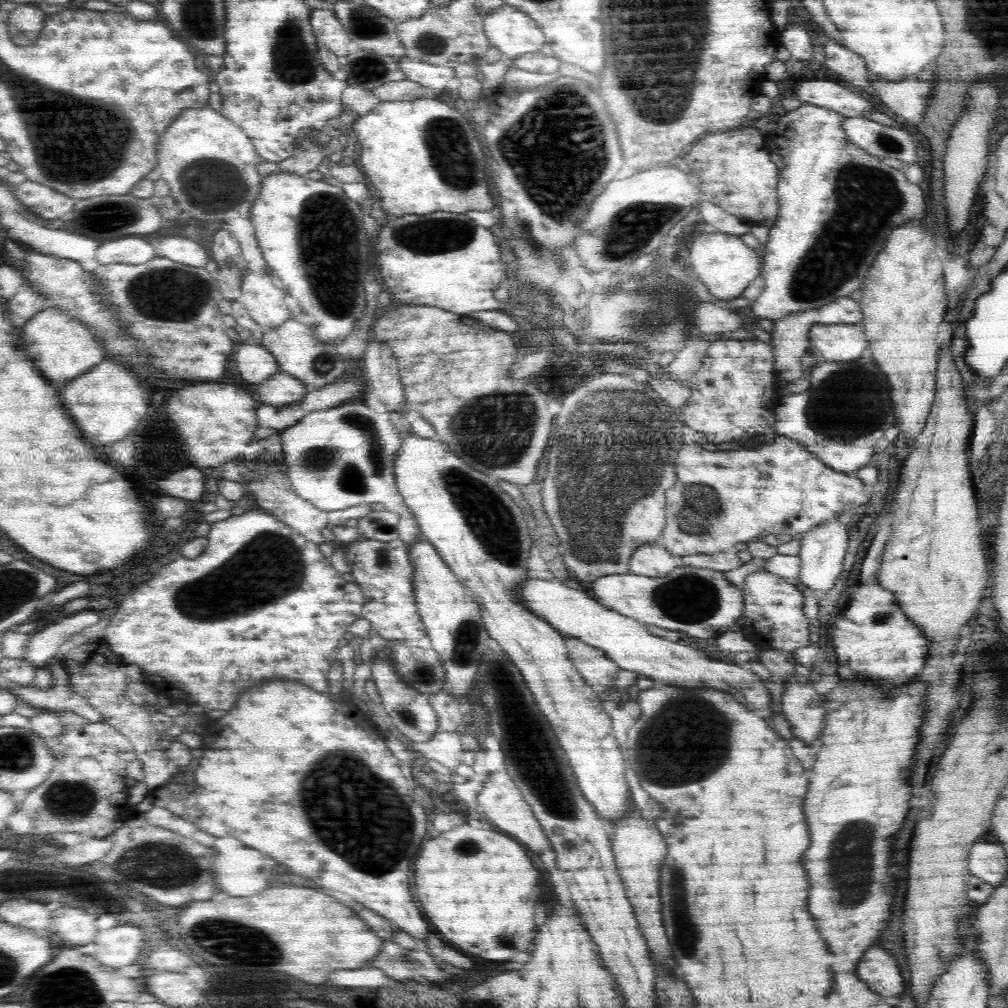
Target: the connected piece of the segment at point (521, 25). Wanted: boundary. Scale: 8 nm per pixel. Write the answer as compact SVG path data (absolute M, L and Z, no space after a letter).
M505 4L490 10L481 18L480 24L491 46L498 48L506 61L526 53L547 50L541 28L528 13L515 6Z

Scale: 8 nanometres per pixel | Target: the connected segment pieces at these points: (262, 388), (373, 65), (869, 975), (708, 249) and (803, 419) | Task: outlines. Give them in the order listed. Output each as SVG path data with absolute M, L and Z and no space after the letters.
M285 372L276 373L258 384L256 400L260 400L260 404L278 407L302 401L307 392L306 385L298 378Z
M364 49L348 54L345 68L341 73L347 85L365 87L372 90L387 82L401 81L406 75L400 68L397 57L375 53Z
M870 948L856 966L858 978L868 983L868 988L878 992L887 1001L894 1001L904 992L904 979L894 957L882 948Z
M709 230L695 234L690 250L685 253L687 264L697 273L700 282L706 285L710 294L720 301L742 297L746 287L761 277L762 259L754 249L748 247L740 235L724 234Z
M863 356L857 358L855 361L846 362L821 360L821 362L814 366L814 368L810 368L807 371L807 377L810 381L810 386L804 392L787 395L785 397L779 397L778 405L774 408L776 417L774 430L778 435L782 435L788 439L794 439L794 441L798 441L802 447L806 448L808 451L812 451L812 454L816 455L816 457L824 461L824 465L832 467L832 469L843 473L853 474L859 468L862 468L868 464L869 459L874 453L874 446L876 446L876 442L878 442L880 438L884 438L884 436L886 436L886 430L890 430L890 428L895 426L896 422L898 421L894 416L893 401L890 398L890 394L893 391L892 387L890 387L888 384L888 380L886 380L884 372L882 372L882 370L876 366L874 360L872 358Z

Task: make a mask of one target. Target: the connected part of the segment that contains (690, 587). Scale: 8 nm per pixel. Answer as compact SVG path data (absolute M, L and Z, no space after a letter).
M680 566L666 576L648 578L633 572L606 575L588 584L588 593L607 609L641 623L683 632L689 637L717 638L745 614L744 593L733 585L724 572Z

